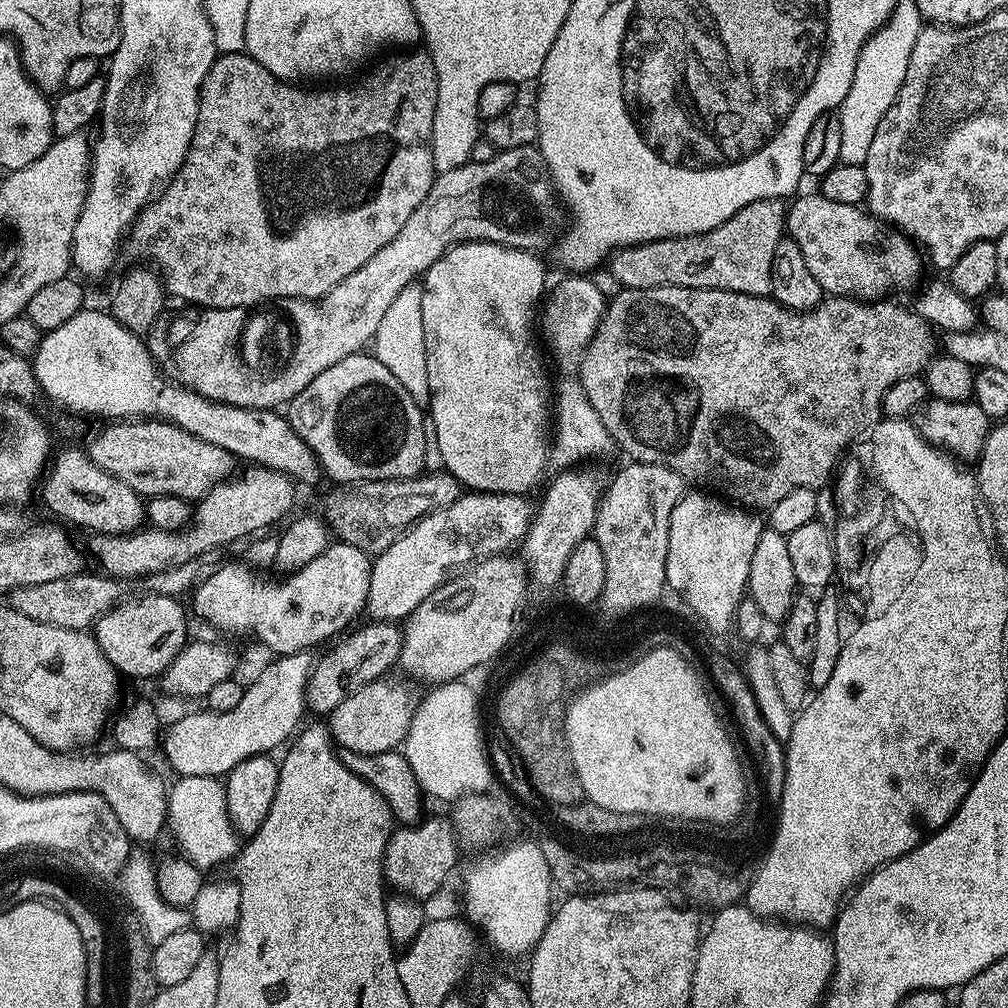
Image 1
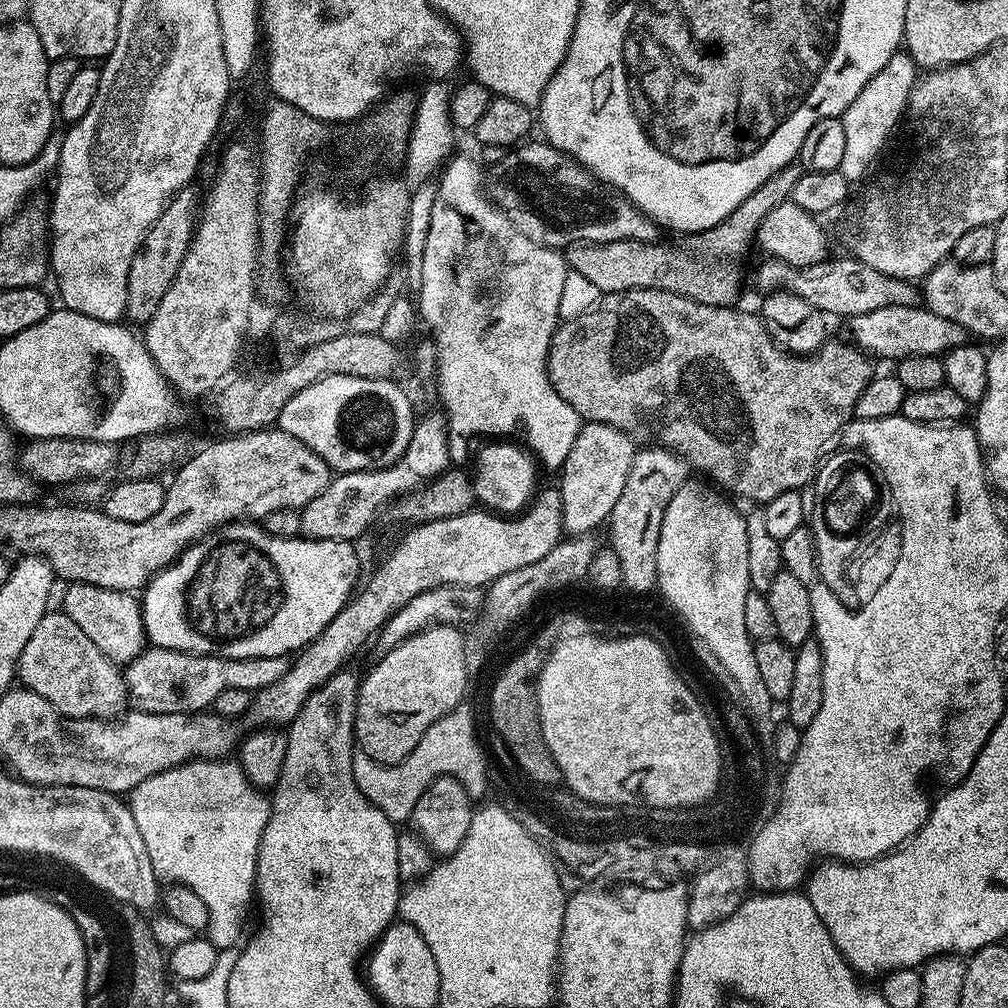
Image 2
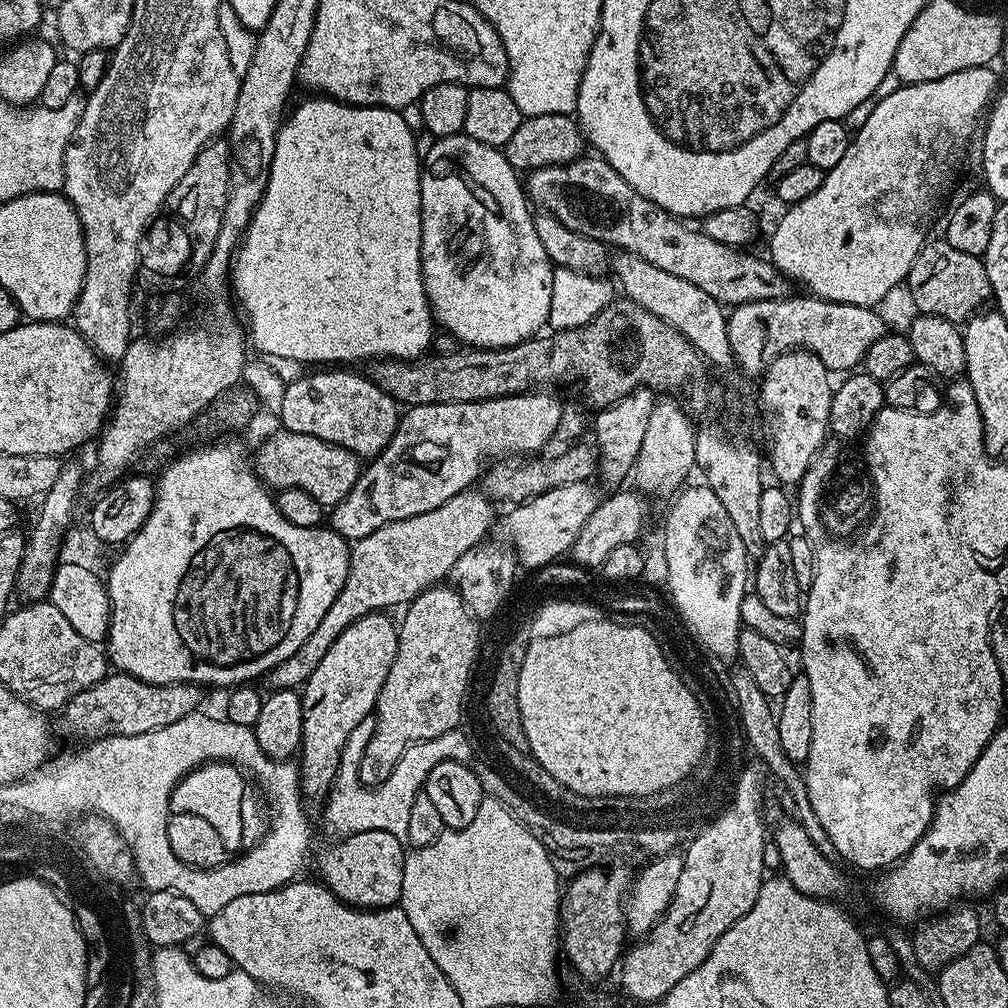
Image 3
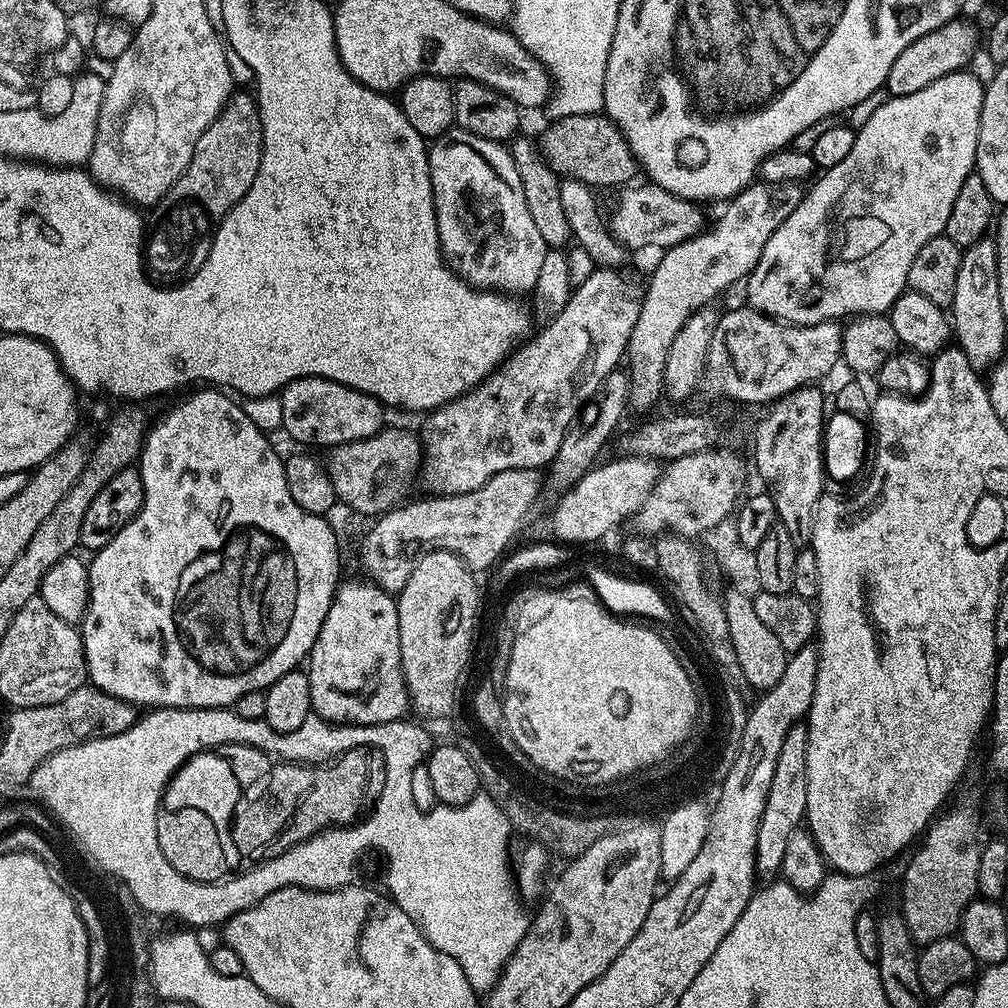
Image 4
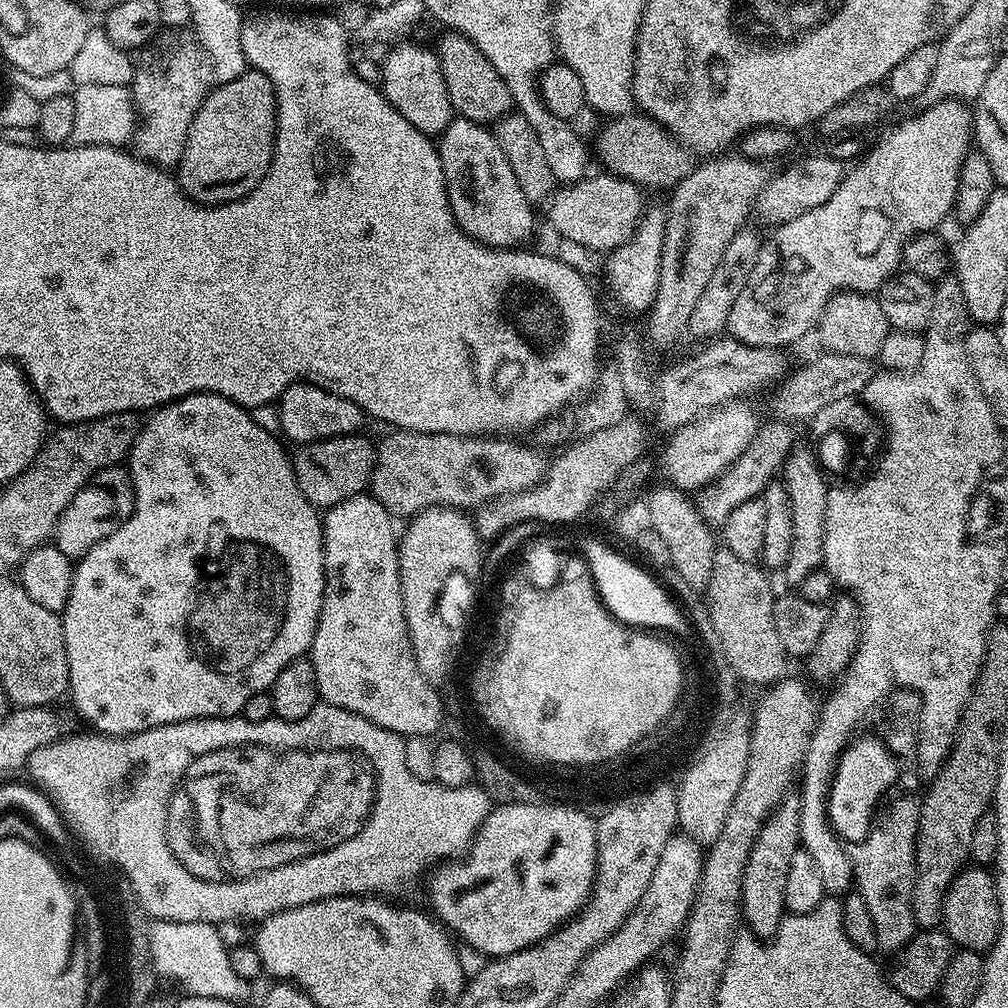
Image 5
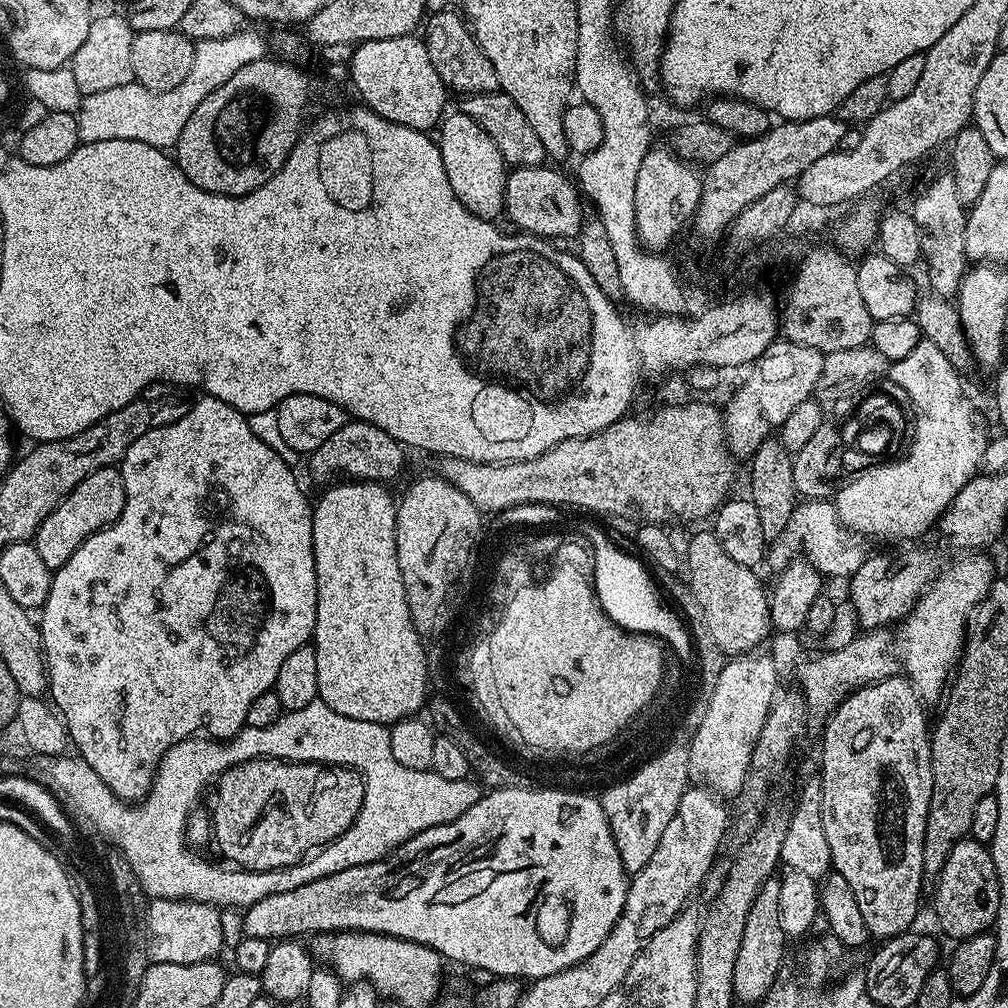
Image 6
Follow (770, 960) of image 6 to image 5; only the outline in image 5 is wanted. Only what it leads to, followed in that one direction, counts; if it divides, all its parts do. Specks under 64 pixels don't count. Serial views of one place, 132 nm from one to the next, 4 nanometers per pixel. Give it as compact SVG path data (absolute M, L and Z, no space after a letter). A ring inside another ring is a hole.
M789 794L776 805L772 815L760 827L758 838L746 858L740 891L740 914L747 931L754 936L771 938L784 920L786 909L786 878L790 862L800 848L800 797Z

